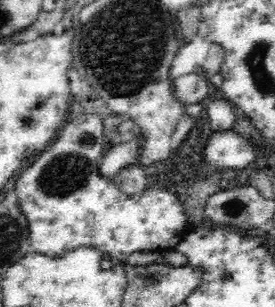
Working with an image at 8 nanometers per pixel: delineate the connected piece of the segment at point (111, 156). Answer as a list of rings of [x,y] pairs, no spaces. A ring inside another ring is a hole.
[[[141,138],[130,143],[115,143],[110,146],[108,153],[104,153],[99,160],[98,171],[99,175],[106,180],[114,179],[114,175],[123,167],[130,166],[138,155],[138,150],[141,149]]]

